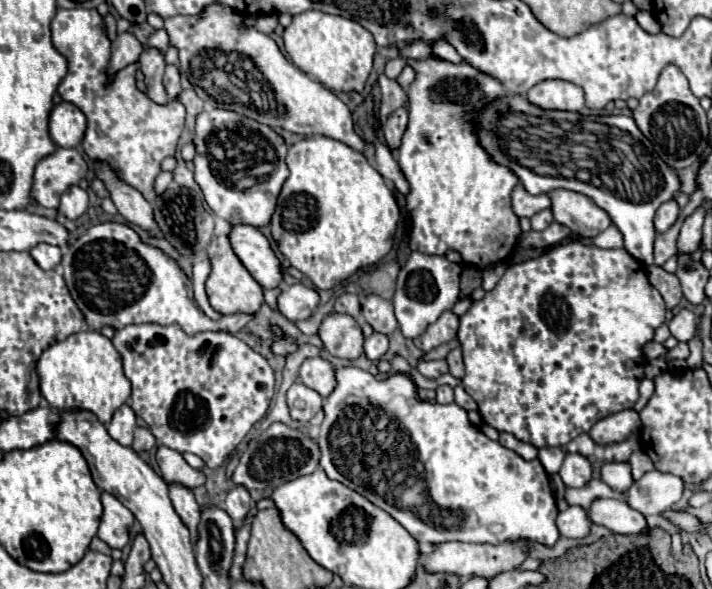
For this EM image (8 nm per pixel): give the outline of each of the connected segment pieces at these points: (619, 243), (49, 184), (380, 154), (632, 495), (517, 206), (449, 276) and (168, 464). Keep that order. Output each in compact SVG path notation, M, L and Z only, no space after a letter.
M611 224L606 230L593 238L577 237L585 245L594 245L602 249L623 248L623 237L617 227Z
M57 148L39 160L33 174L31 198L43 208L59 208L61 194L87 176L87 162L77 148Z
M375 140L375 160L377 160L377 170L379 170L379 174L381 174L383 178L391 180L401 194L407 194L409 184L407 184L407 180L405 180L405 176L403 176L403 172L401 172L401 168L399 168L395 156L393 156L391 150L389 150L383 142L379 142L379 140Z
M653 470L647 472L641 480L633 482L625 494L625 500L633 510L641 512L643 516L651 516L669 510L675 502L681 500L681 494L683 480L679 476Z
M521 184L513 188L511 202L513 202L513 212L515 212L519 218L523 218L523 216L525 216L525 218L531 218L531 216L535 216L537 212L547 210L547 208L551 206L547 194L531 196Z
M413 252L397 278L397 290L393 298L395 316L405 338L419 338L429 324L433 324L445 310L451 310L459 300L459 274L463 266L449 262L445 256L431 256Z
M159 446L157 464L159 464L163 480L167 484L181 484L181 486L185 486L189 490L205 484L205 474L201 470L191 468L183 460L183 456L179 452L175 452L175 450L167 448L167 446Z

